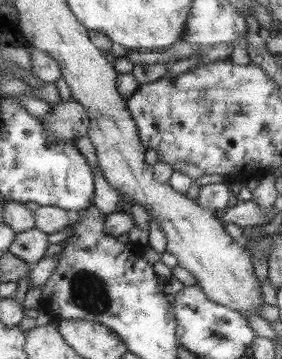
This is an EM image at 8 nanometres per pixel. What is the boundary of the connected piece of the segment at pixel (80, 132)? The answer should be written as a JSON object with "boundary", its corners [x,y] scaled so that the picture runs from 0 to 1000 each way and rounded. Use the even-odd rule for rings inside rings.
{"boundary":[[[262,273],[188,290],[177,323],[163,323],[149,343],[177,365],[181,390],[220,382],[262,396],[280,382],[312,382],[323,359],[312,309]]]}

